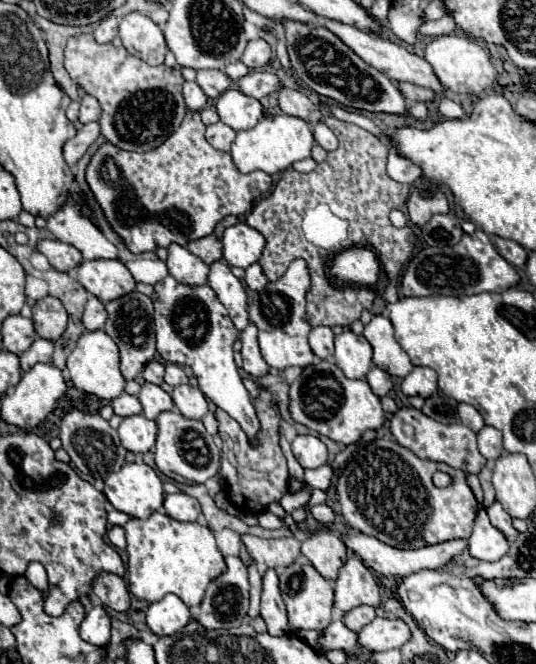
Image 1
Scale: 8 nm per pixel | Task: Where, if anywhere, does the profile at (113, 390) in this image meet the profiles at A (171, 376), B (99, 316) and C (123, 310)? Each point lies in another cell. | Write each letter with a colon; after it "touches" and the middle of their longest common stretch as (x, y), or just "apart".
A: apart
B: touches (94, 330)
C: touches (119, 353)

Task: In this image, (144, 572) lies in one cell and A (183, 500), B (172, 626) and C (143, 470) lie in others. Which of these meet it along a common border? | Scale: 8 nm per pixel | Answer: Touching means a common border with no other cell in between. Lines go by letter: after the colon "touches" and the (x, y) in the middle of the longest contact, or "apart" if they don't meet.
A: touches (175, 518)
B: touches (177, 596)
C: touches (147, 517)

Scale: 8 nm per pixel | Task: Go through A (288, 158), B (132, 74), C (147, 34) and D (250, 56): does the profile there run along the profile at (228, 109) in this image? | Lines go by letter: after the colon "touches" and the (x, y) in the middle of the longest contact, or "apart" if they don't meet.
A: touches (252, 126)
B: apart
C: apart
D: apart

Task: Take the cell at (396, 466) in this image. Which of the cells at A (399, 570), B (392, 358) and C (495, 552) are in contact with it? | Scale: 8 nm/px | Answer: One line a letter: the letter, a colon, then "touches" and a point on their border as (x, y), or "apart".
A: touches (402, 548)
B: apart
C: touches (474, 523)

